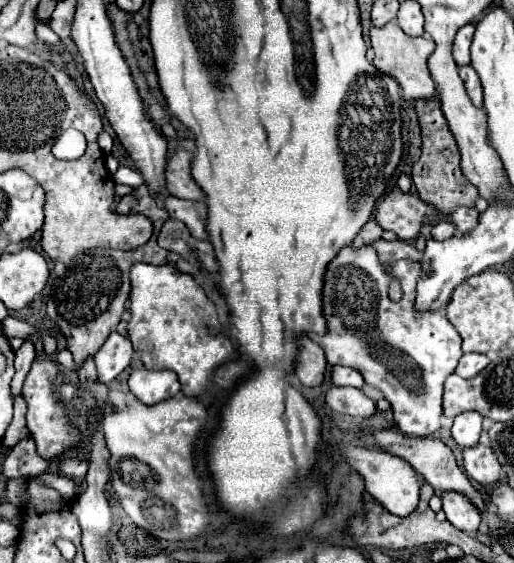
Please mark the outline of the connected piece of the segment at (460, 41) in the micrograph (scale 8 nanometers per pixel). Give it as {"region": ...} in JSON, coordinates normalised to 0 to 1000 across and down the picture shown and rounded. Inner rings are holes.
{"region":[[[924,41],[901,44],[881,73],[881,105],[889,108],[889,115],[912,115],[912,83],[916,83],[916,69],[924,59]]]}

